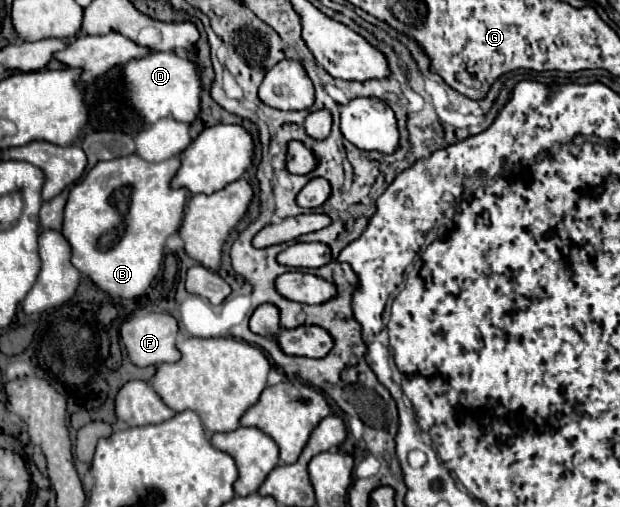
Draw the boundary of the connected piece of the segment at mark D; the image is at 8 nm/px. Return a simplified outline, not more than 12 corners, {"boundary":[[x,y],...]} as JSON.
{"boundary":[[175,52],[123,68],[129,102],[145,122],[191,124],[201,68]]}

